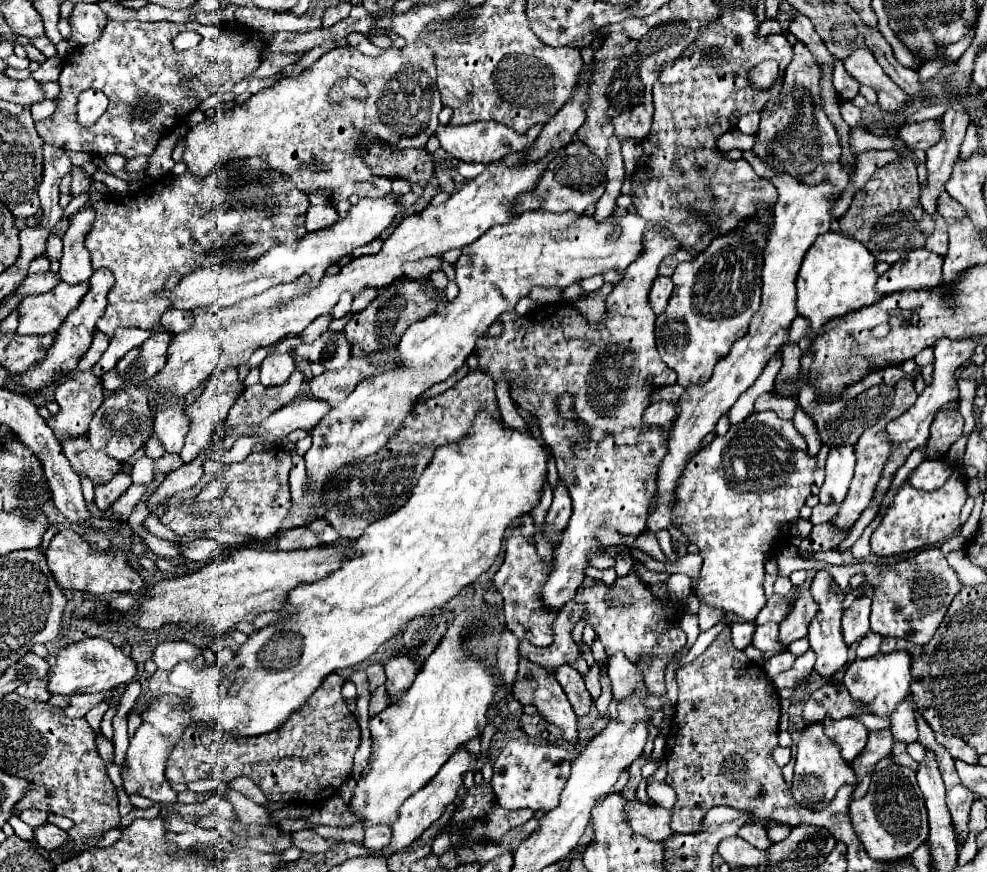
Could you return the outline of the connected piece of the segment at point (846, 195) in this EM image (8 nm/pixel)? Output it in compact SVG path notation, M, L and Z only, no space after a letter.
M871 149L862 152L858 155L858 165L852 176L849 177L848 186L842 193L842 198L834 207L834 218L840 219L850 207L852 198L856 191L861 190L877 167L882 167L885 164L894 160L899 160L900 155L895 150L876 150Z

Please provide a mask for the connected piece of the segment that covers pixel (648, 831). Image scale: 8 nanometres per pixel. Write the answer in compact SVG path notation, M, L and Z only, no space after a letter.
M634 798L628 802L626 814L632 824L632 830L648 836L650 840L664 842L666 838L672 836L672 830L670 830L672 810L662 810L662 806L650 806Z

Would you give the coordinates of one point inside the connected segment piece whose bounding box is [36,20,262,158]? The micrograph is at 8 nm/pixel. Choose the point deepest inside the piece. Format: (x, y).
(133, 63)

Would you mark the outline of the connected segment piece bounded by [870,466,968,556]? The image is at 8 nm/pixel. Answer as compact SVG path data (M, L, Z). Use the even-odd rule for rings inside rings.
M960 466L954 468L952 478L954 480L948 480L944 486L932 492L914 490L914 488L908 488L908 484L902 484L892 504L888 506L880 526L872 532L872 538L870 538L872 552L876 556L894 556L894 554L902 554L902 552L910 552L916 548L936 544L952 536L960 528L958 516L968 498L966 482L964 482L964 474Z

